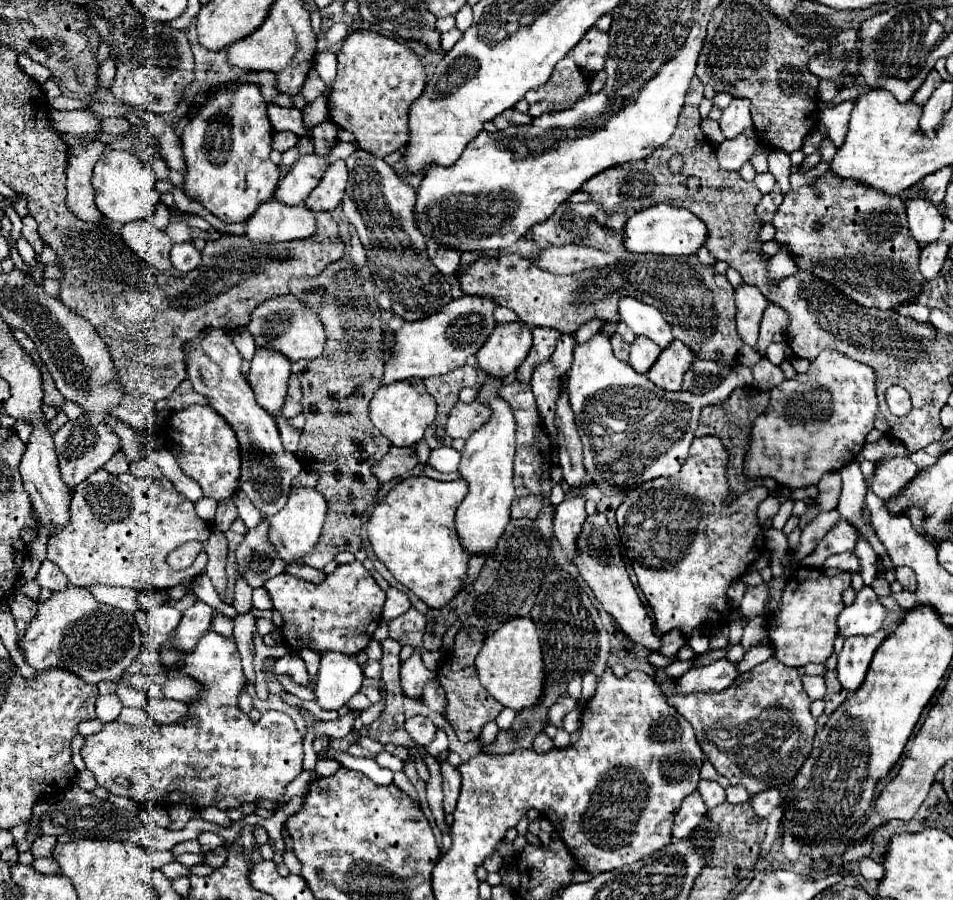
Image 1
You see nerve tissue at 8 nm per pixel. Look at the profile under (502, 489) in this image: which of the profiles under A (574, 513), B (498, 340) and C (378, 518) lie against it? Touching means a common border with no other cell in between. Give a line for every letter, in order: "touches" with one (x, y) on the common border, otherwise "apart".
A: apart
B: touches (497, 375)
C: touches (455, 520)

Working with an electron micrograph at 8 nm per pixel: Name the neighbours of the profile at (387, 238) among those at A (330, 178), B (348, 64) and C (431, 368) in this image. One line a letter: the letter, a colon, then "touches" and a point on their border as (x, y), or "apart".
A: touches (346, 182)
B: touches (370, 152)
C: touches (429, 314)

